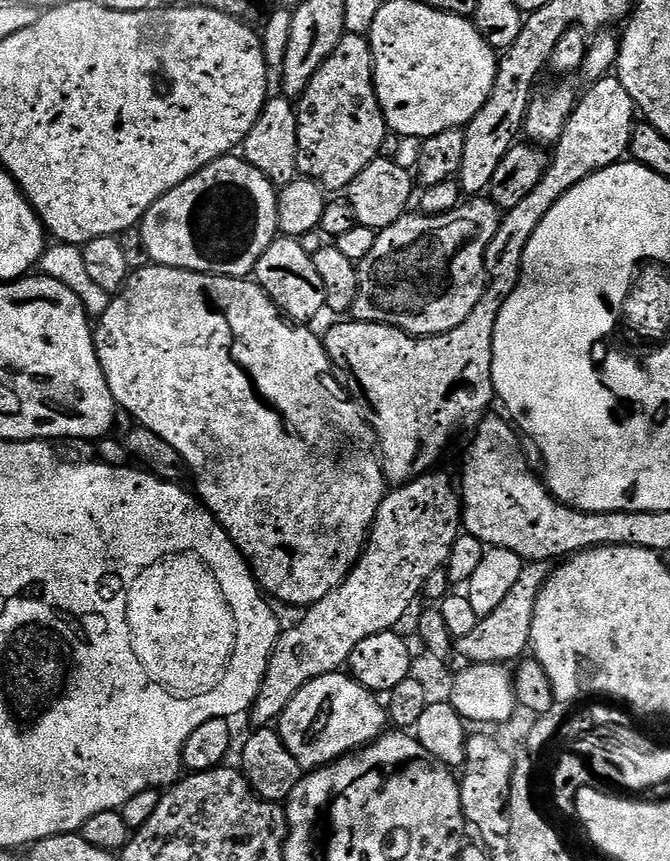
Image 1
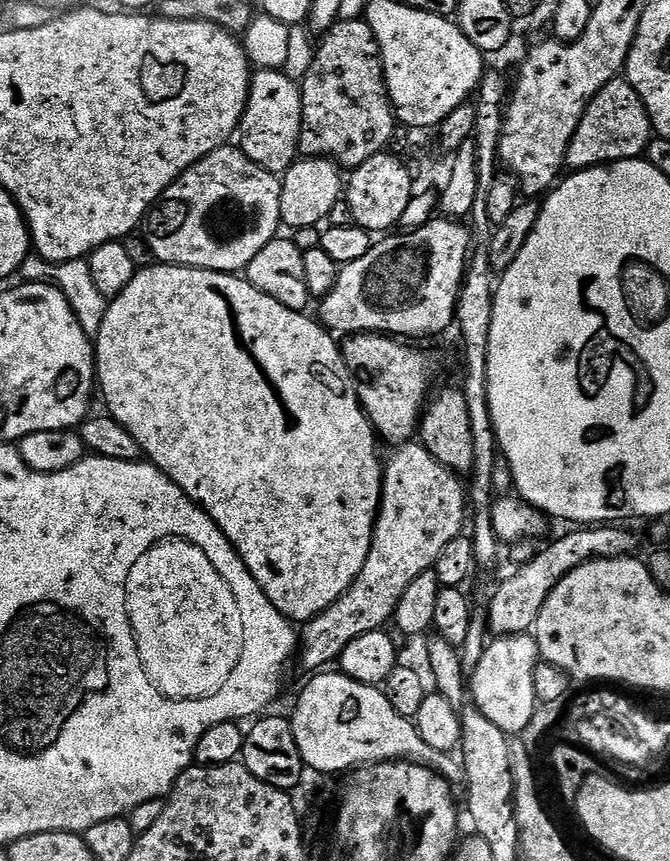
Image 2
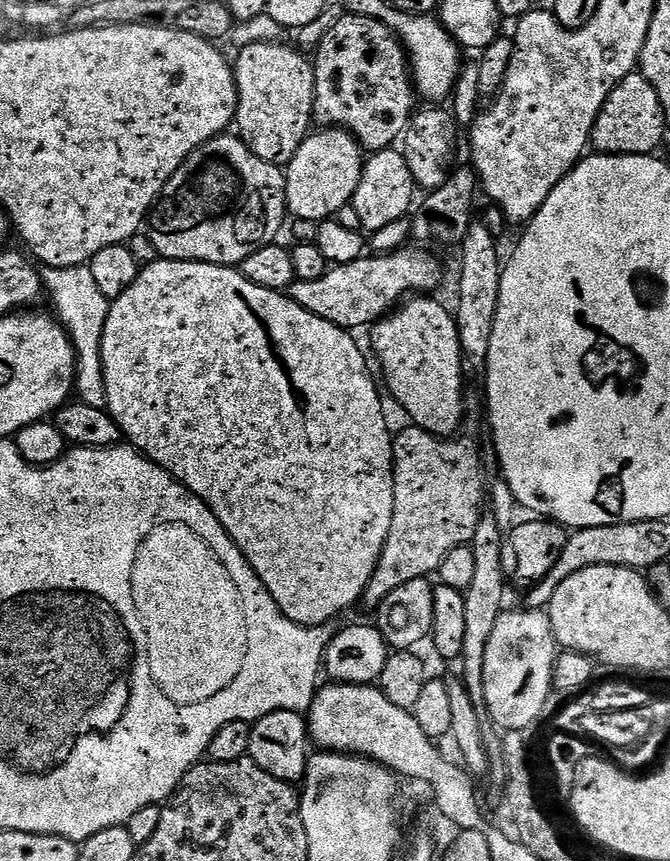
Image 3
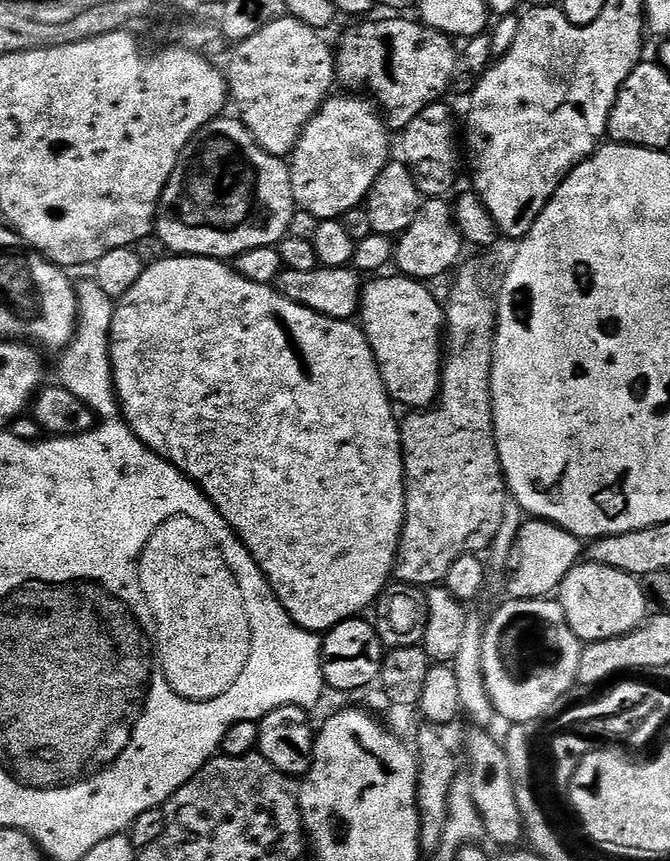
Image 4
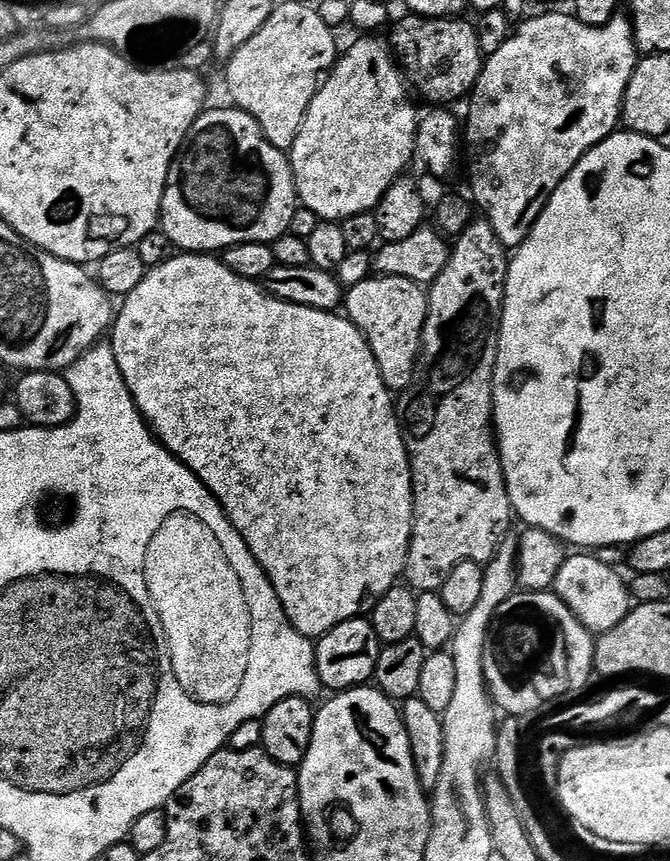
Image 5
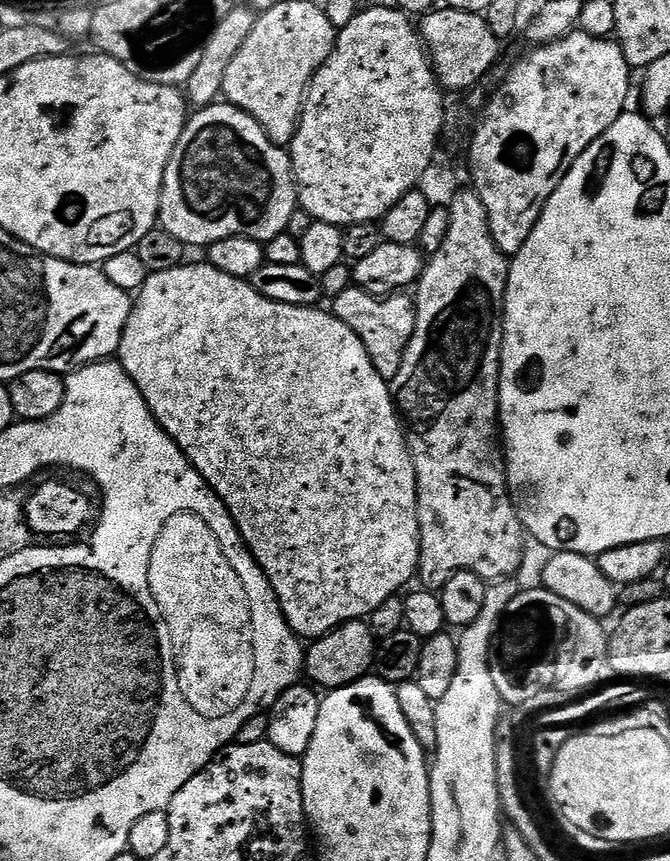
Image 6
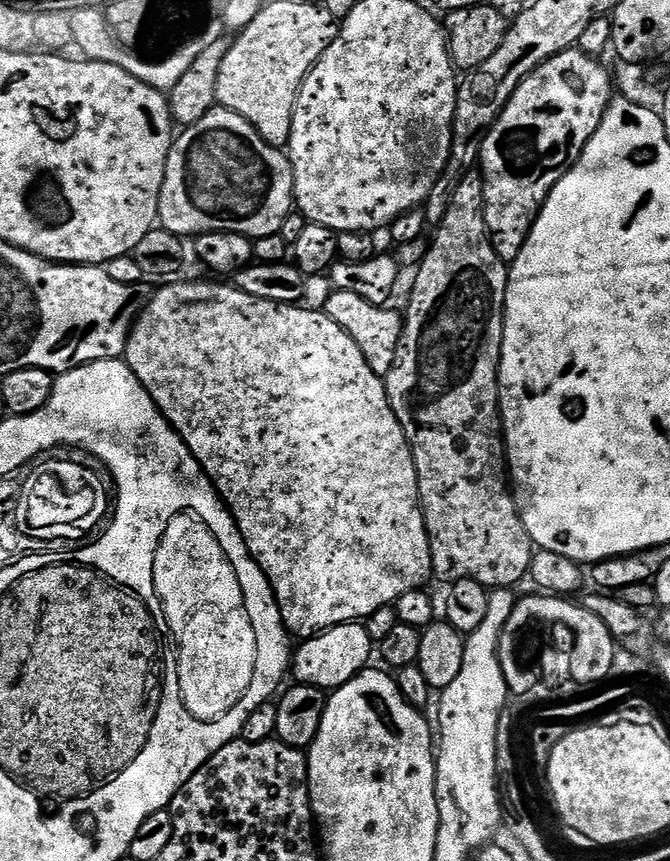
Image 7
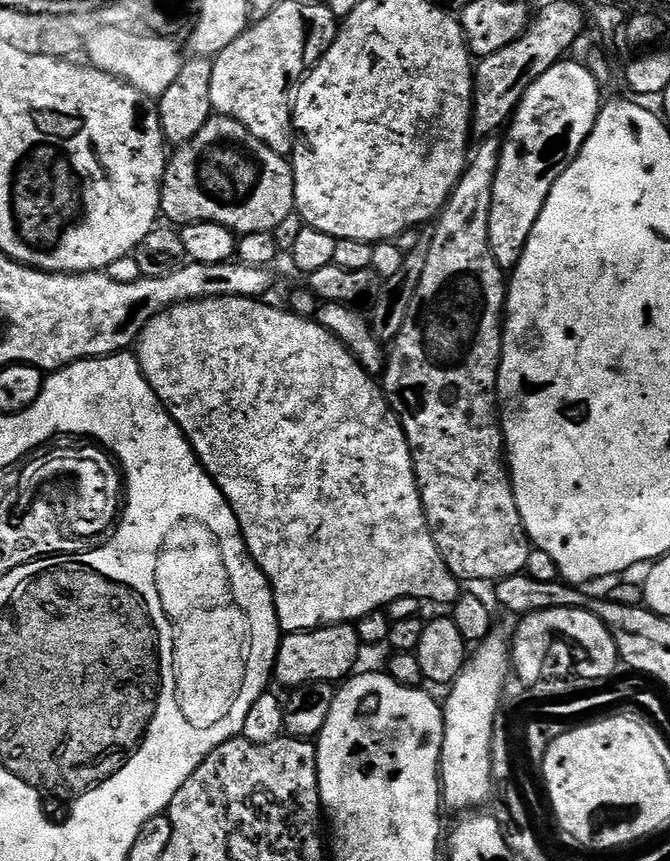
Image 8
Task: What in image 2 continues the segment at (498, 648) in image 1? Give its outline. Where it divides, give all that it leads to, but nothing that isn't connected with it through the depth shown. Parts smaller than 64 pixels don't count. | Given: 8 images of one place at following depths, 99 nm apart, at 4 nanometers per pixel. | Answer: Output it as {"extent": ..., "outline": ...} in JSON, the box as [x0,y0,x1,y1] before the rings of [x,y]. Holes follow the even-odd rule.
{"extent":[486,526,640,637],"outline":[[[580,526],[561,540],[548,544],[537,551],[532,560],[517,567],[516,573],[509,580],[504,580],[496,588],[492,602],[486,608],[487,627],[493,637],[522,636],[531,633],[538,622],[538,614],[542,614],[542,606],[546,606],[546,598],[578,566],[591,560],[613,560],[623,556],[632,556],[640,540],[624,526]]]}

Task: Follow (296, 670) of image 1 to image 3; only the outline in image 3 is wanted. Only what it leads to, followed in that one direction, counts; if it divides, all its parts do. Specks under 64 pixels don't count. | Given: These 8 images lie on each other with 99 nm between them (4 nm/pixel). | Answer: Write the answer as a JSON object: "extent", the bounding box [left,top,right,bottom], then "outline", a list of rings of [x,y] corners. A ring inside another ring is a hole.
{"extent":[364,426,486,606],"outline":[[[408,426],[405,432],[395,433],[392,445],[394,522],[390,522],[388,541],[364,592],[365,605],[379,606],[388,595],[393,594],[394,590],[405,586],[406,582],[439,573],[442,558],[446,558],[450,550],[471,545],[481,515],[486,508],[486,484],[484,488],[486,469],[481,449],[476,449],[475,442],[460,439],[435,436],[415,426]]]}

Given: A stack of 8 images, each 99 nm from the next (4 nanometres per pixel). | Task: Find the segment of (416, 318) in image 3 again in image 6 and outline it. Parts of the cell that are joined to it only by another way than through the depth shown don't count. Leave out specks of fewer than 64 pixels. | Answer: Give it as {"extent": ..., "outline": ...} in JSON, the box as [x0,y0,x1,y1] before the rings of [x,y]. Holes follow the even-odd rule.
{"extent":[331,286,415,381],"outline":[[[353,286],[342,290],[342,294],[334,297],[331,304],[332,315],[339,318],[346,326],[350,326],[350,330],[354,330],[358,338],[362,338],[362,346],[366,346],[366,354],[370,354],[370,362],[374,362],[374,370],[378,370],[378,374],[382,374],[384,380],[395,381],[399,377],[402,358],[414,334],[415,299],[408,294],[375,296]]]}

